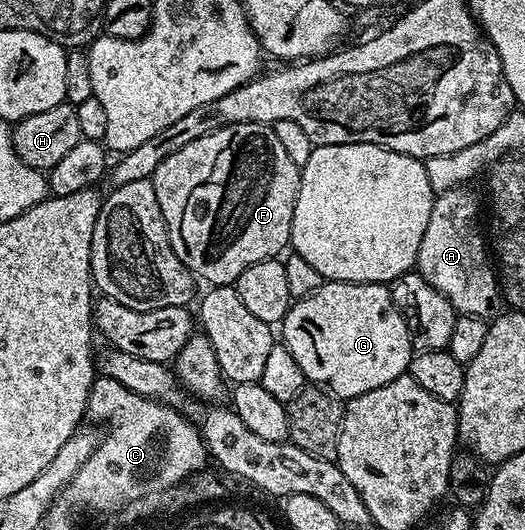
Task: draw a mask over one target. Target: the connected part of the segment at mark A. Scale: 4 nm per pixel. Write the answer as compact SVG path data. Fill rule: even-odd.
M465 184L453 186L434 197L431 220L427 220L427 232L423 232L423 244L419 244L415 270L447 296L458 314L485 318L494 313L497 298L499 302L499 274L491 257L487 234L485 238L481 231L482 199L480 202L476 192L469 188Z

